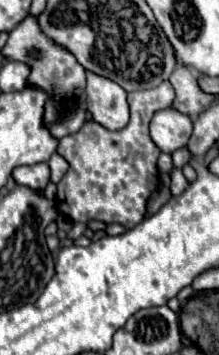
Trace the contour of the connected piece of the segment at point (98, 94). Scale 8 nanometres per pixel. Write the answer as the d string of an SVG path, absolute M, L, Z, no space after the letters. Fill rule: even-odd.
M86 73L88 85L86 85L86 109L92 113L92 119L100 123L102 127L110 131L120 131L128 125L128 103L126 103L126 91L96 73Z

